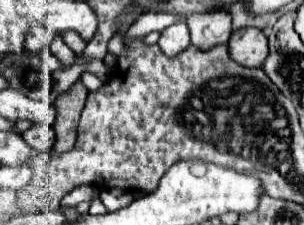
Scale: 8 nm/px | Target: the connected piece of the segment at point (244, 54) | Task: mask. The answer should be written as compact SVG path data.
M244 28L232 34L228 48L230 48L230 56L236 58L238 64L248 68L258 68L268 56L268 38L264 36L262 30Z

